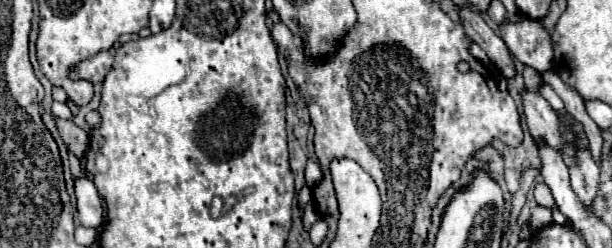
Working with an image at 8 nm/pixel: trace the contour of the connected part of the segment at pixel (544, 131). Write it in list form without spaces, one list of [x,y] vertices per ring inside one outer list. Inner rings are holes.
[[[532,89],[522,91],[522,113],[524,113],[524,125],[530,131],[536,145],[546,143],[562,155],[568,167],[576,165],[576,149],[562,137],[560,119],[556,111],[538,91]]]

